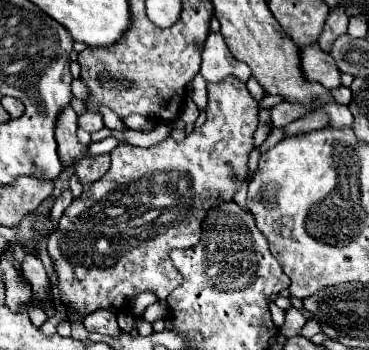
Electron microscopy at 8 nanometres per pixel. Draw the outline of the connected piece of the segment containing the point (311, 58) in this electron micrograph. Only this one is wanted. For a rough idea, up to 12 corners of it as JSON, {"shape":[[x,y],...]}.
{"shape":[[318,44],[302,48],[308,80],[328,90],[342,86],[334,58]]}

